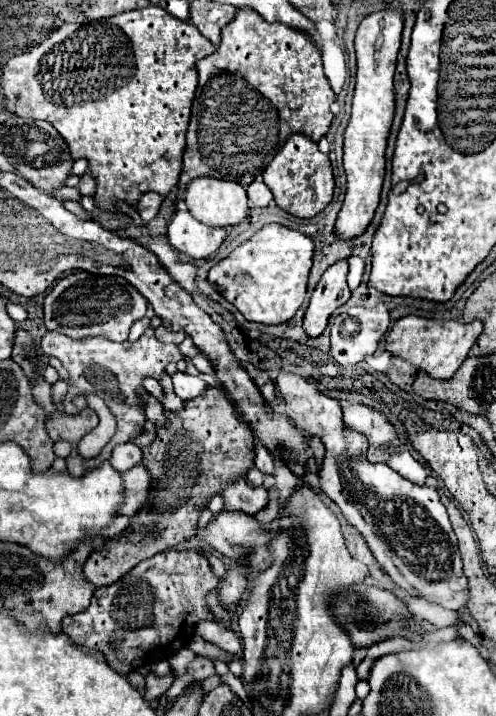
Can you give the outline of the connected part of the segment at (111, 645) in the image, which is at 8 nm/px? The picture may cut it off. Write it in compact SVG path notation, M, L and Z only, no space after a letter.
M167 550L137 564L121 580L97 588L85 612L63 620L63 632L77 646L103 652L111 668L129 674L159 658L167 660L189 644L199 620L213 620L205 598L217 584L219 578L201 552Z

